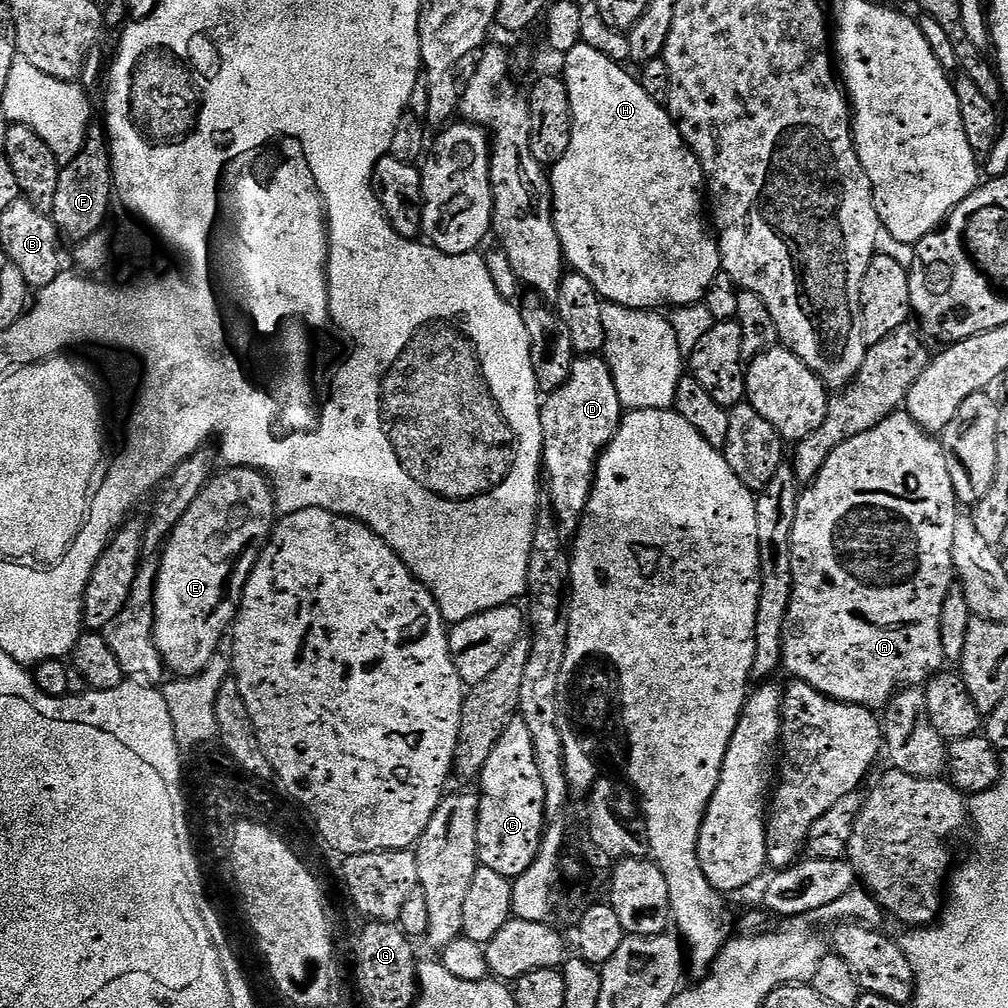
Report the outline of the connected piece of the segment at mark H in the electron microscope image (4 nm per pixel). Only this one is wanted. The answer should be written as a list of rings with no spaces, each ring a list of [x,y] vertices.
[[[579,43],[565,53],[566,66],[562,71],[562,79],[569,94],[572,128],[570,144],[566,154],[556,165],[551,167],[553,221],[556,223],[558,238],[567,267],[573,272],[590,278],[590,282],[598,290],[598,294],[607,303],[621,304],[627,308],[641,310],[660,310],[663,304],[669,306],[699,305],[705,299],[714,282],[714,278],[722,270],[720,267],[720,245],[709,221],[706,219],[706,181],[704,171],[696,155],[688,149],[667,107],[661,101],[650,98],[646,90],[642,90],[639,79],[627,72],[623,63],[615,62],[611,57],[596,48]]]

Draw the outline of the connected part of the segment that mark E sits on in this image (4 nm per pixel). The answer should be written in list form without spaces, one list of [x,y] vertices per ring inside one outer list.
[[[225,467],[208,480],[198,498],[173,528],[158,556],[160,569],[154,590],[154,642],[165,669],[173,677],[193,677],[206,670],[207,664],[221,651],[220,639],[229,635],[240,610],[240,599],[248,575],[268,543],[278,520],[272,485],[263,472],[254,468]]]

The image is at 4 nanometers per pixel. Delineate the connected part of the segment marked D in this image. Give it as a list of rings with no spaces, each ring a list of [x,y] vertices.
[[[600,354],[576,356],[572,361],[570,378],[563,387],[547,393],[540,412],[546,496],[552,499],[550,507],[561,529],[572,534],[580,527],[580,520],[588,508],[600,455],[620,429],[622,405],[607,359]]]

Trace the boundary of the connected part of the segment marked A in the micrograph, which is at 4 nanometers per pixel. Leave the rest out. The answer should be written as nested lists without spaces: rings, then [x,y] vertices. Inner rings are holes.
[[[897,410],[891,416],[885,416],[878,426],[866,430],[866,434],[858,434],[858,438],[850,438],[850,442],[842,442],[842,446],[838,446],[838,450],[834,450],[834,454],[826,458],[826,466],[822,466],[816,479],[801,491],[798,510],[794,514],[794,590],[782,634],[783,671],[788,671],[792,680],[801,680],[814,686],[814,690],[826,694],[831,700],[857,704],[873,710],[883,709],[897,691],[905,686],[927,684],[946,664],[942,650],[940,619],[942,602],[946,602],[946,594],[954,586],[952,551],[957,515],[958,501],[954,486],[950,482],[950,470],[946,470],[944,448],[935,435],[923,432],[914,422],[914,418],[908,416],[907,411]]]

